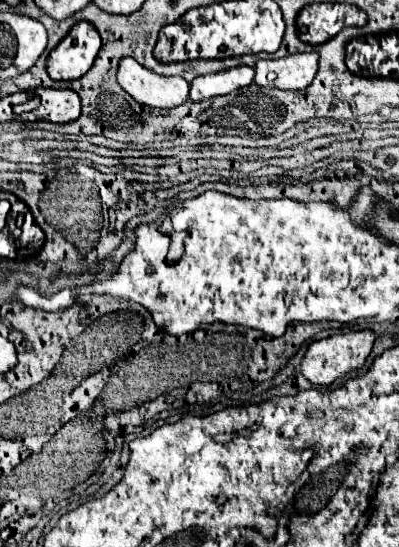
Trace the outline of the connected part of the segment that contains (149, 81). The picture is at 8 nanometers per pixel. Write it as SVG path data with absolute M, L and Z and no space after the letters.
M124 58L120 62L118 82L138 104L144 104L144 106L150 106L150 108L176 108L176 106L180 106L188 100L188 92L190 92L190 84L184 78L160 76L160 74L140 66L134 58Z

